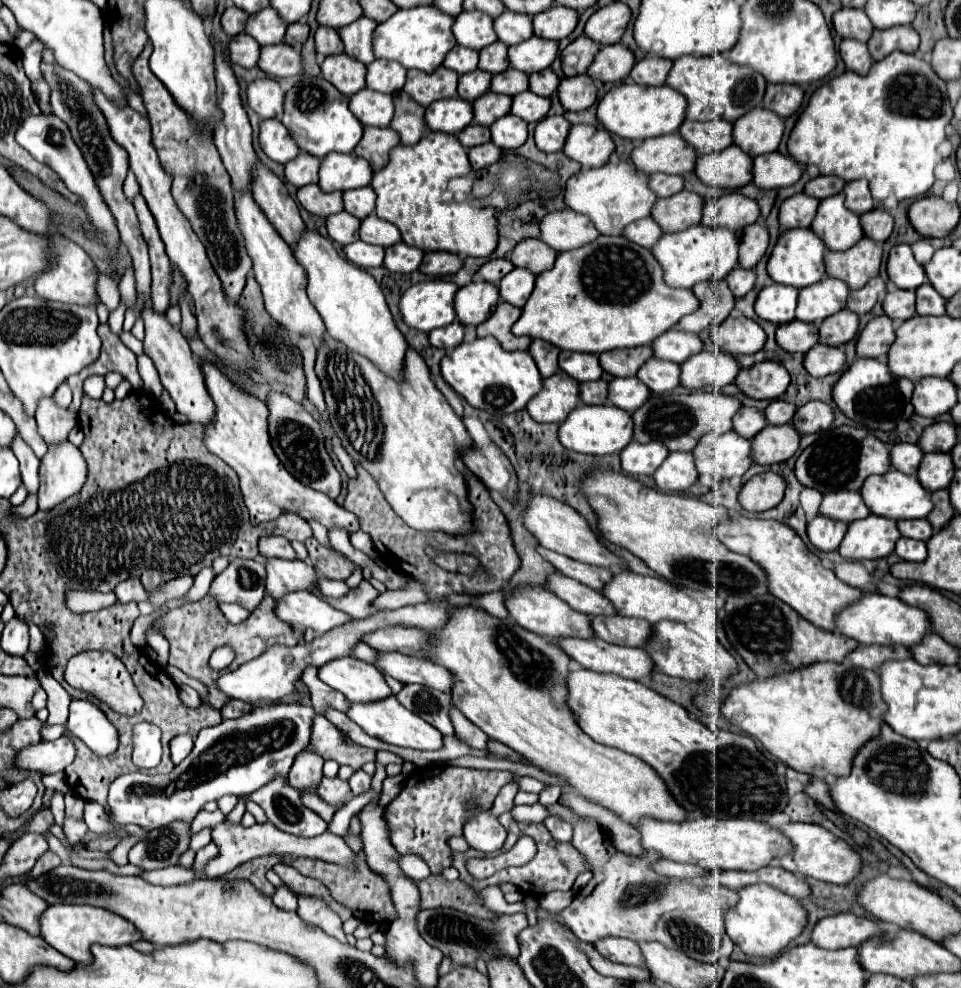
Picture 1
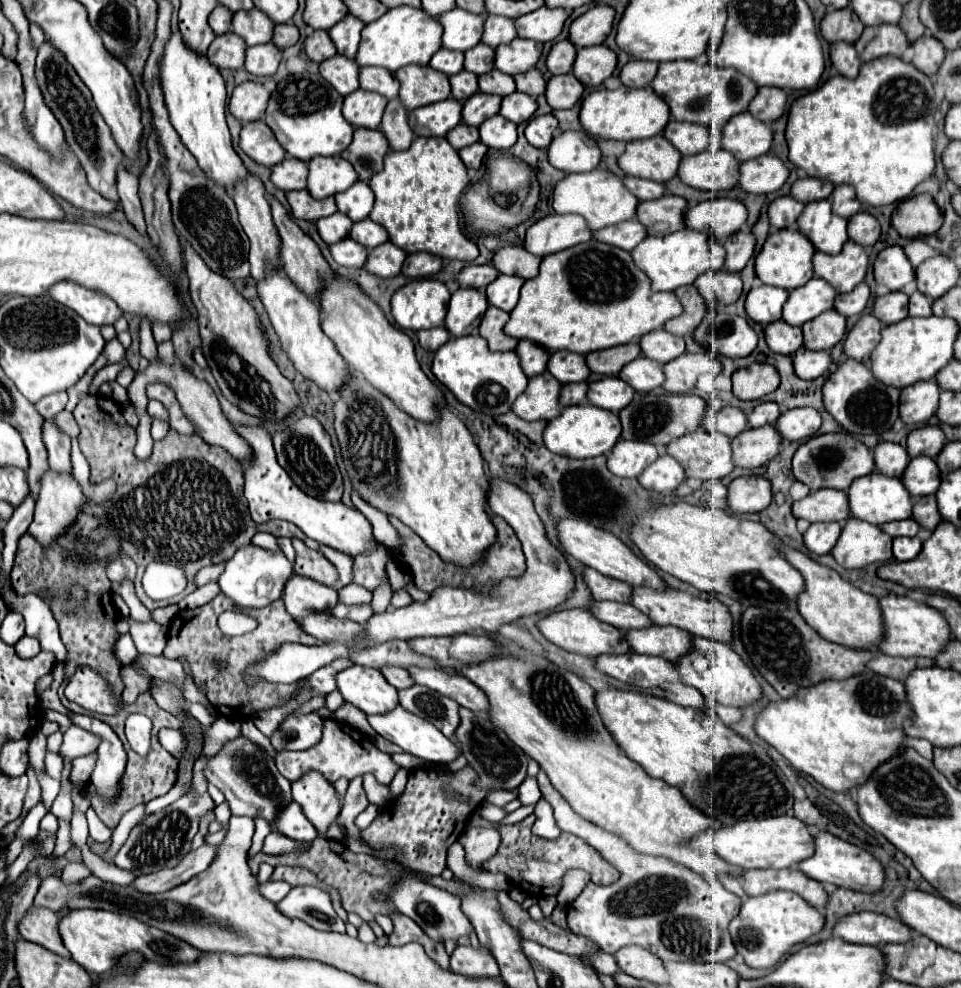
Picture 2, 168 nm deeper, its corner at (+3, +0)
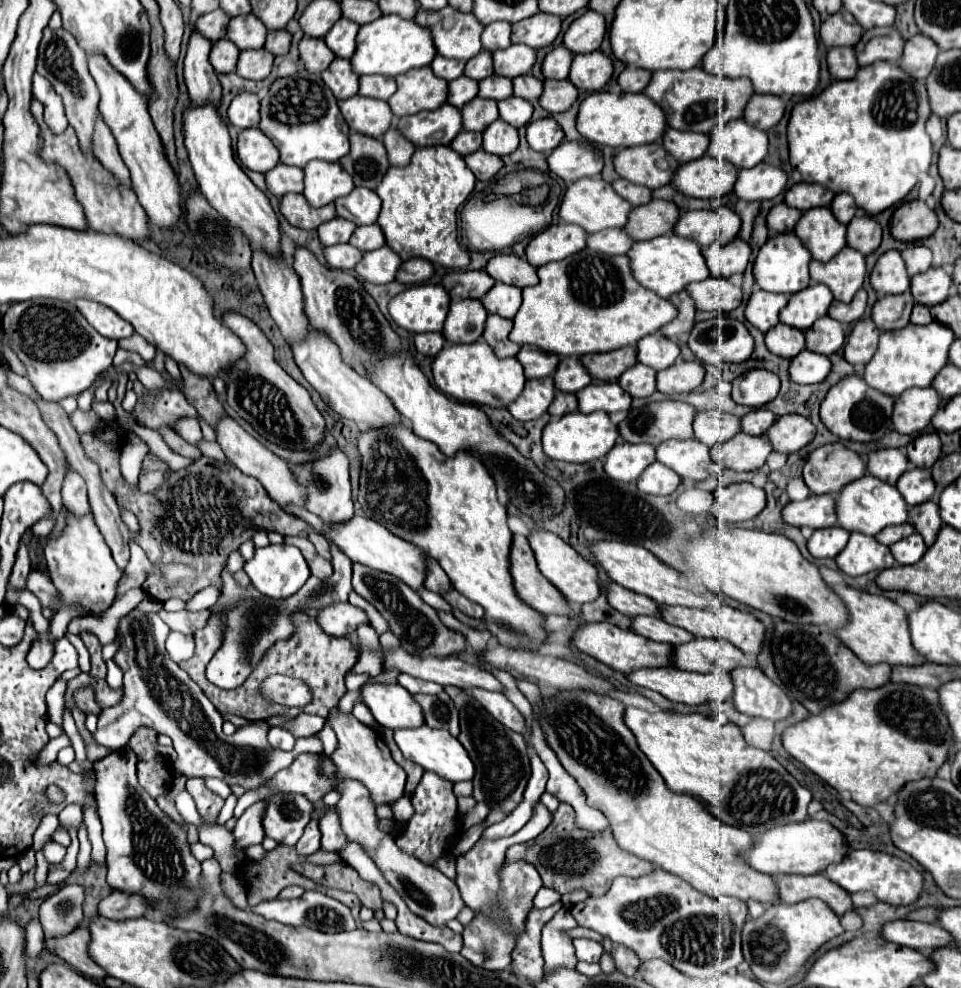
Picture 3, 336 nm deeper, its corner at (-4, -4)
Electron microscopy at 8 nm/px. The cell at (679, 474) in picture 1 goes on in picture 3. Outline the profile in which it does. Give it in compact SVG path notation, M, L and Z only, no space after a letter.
M654 462L638 478L638 490L646 492L646 494L668 496L680 486L680 482L682 482L680 476L672 468L666 468L662 462Z

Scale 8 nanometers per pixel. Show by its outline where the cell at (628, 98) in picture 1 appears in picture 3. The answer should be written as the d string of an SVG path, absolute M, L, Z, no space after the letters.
M594 92L588 98L580 102L580 112L576 120L578 132L602 146L612 148L626 148L626 146L638 146L638 144L650 144L654 140L660 140L666 130L666 112L654 104L646 94L612 94L612 92Z

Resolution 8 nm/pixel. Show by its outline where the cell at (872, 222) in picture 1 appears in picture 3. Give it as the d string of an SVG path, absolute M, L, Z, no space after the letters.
M856 216L854 220L850 220L850 224L846 228L848 228L848 232L846 232L848 246L856 248L864 256L872 254L880 246L882 228L880 228L880 224L874 218Z

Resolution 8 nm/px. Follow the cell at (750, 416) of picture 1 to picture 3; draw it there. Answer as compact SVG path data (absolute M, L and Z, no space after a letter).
M720 410L698 412L694 418L694 436L704 444L718 446L730 438L734 438L742 430L740 418Z

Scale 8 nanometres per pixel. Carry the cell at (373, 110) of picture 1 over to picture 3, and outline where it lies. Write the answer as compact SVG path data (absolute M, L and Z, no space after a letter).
M360 94L348 100L342 100L340 110L352 130L362 132L366 136L374 136L374 138L382 136L388 130L394 116L388 102L366 98Z

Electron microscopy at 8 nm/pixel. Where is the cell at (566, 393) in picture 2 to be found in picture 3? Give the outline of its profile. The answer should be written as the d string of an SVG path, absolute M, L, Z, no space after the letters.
M556 392L554 402L552 402L552 406L550 406L548 412L554 414L554 416L564 416L564 414L574 412L574 410L578 410L578 400L576 400L576 396L574 396L574 394Z

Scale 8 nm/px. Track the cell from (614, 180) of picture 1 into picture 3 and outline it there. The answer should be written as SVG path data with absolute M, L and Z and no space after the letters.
M602 176L598 178L582 178L578 182L572 182L562 198L560 204L560 218L568 224L578 224L582 226L588 234L606 230L606 228L622 228L626 226L626 220L632 212L632 204L628 200L622 200L622 196L618 196L612 188L610 182L602 180Z

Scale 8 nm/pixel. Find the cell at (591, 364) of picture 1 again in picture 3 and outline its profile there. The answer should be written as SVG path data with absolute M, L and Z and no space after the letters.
M564 358L554 374L554 384L562 392L580 392L592 382L592 376L586 372L578 358Z

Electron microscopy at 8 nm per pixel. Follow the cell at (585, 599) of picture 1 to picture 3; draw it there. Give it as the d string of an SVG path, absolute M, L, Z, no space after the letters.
M634 616L630 630L648 638L648 640L666 642L666 644L672 644L672 646L684 644L684 642L694 638L690 632L666 624L660 616Z

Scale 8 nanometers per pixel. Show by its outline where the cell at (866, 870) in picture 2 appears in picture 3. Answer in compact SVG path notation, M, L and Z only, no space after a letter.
M850 850L842 862L830 864L824 874L842 886L846 892L872 892L880 902L888 904L912 904L922 888L922 874L908 862L874 850Z

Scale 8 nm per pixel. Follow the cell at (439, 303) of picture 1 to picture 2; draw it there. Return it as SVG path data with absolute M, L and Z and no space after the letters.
M411 280L391 298L391 314L401 328L423 330L443 326L449 290L439 280Z

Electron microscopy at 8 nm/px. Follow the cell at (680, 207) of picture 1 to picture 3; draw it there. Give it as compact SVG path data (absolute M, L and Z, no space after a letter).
M652 200L650 204L636 206L628 218L624 230L634 240L652 240L674 230L680 210L668 200Z

